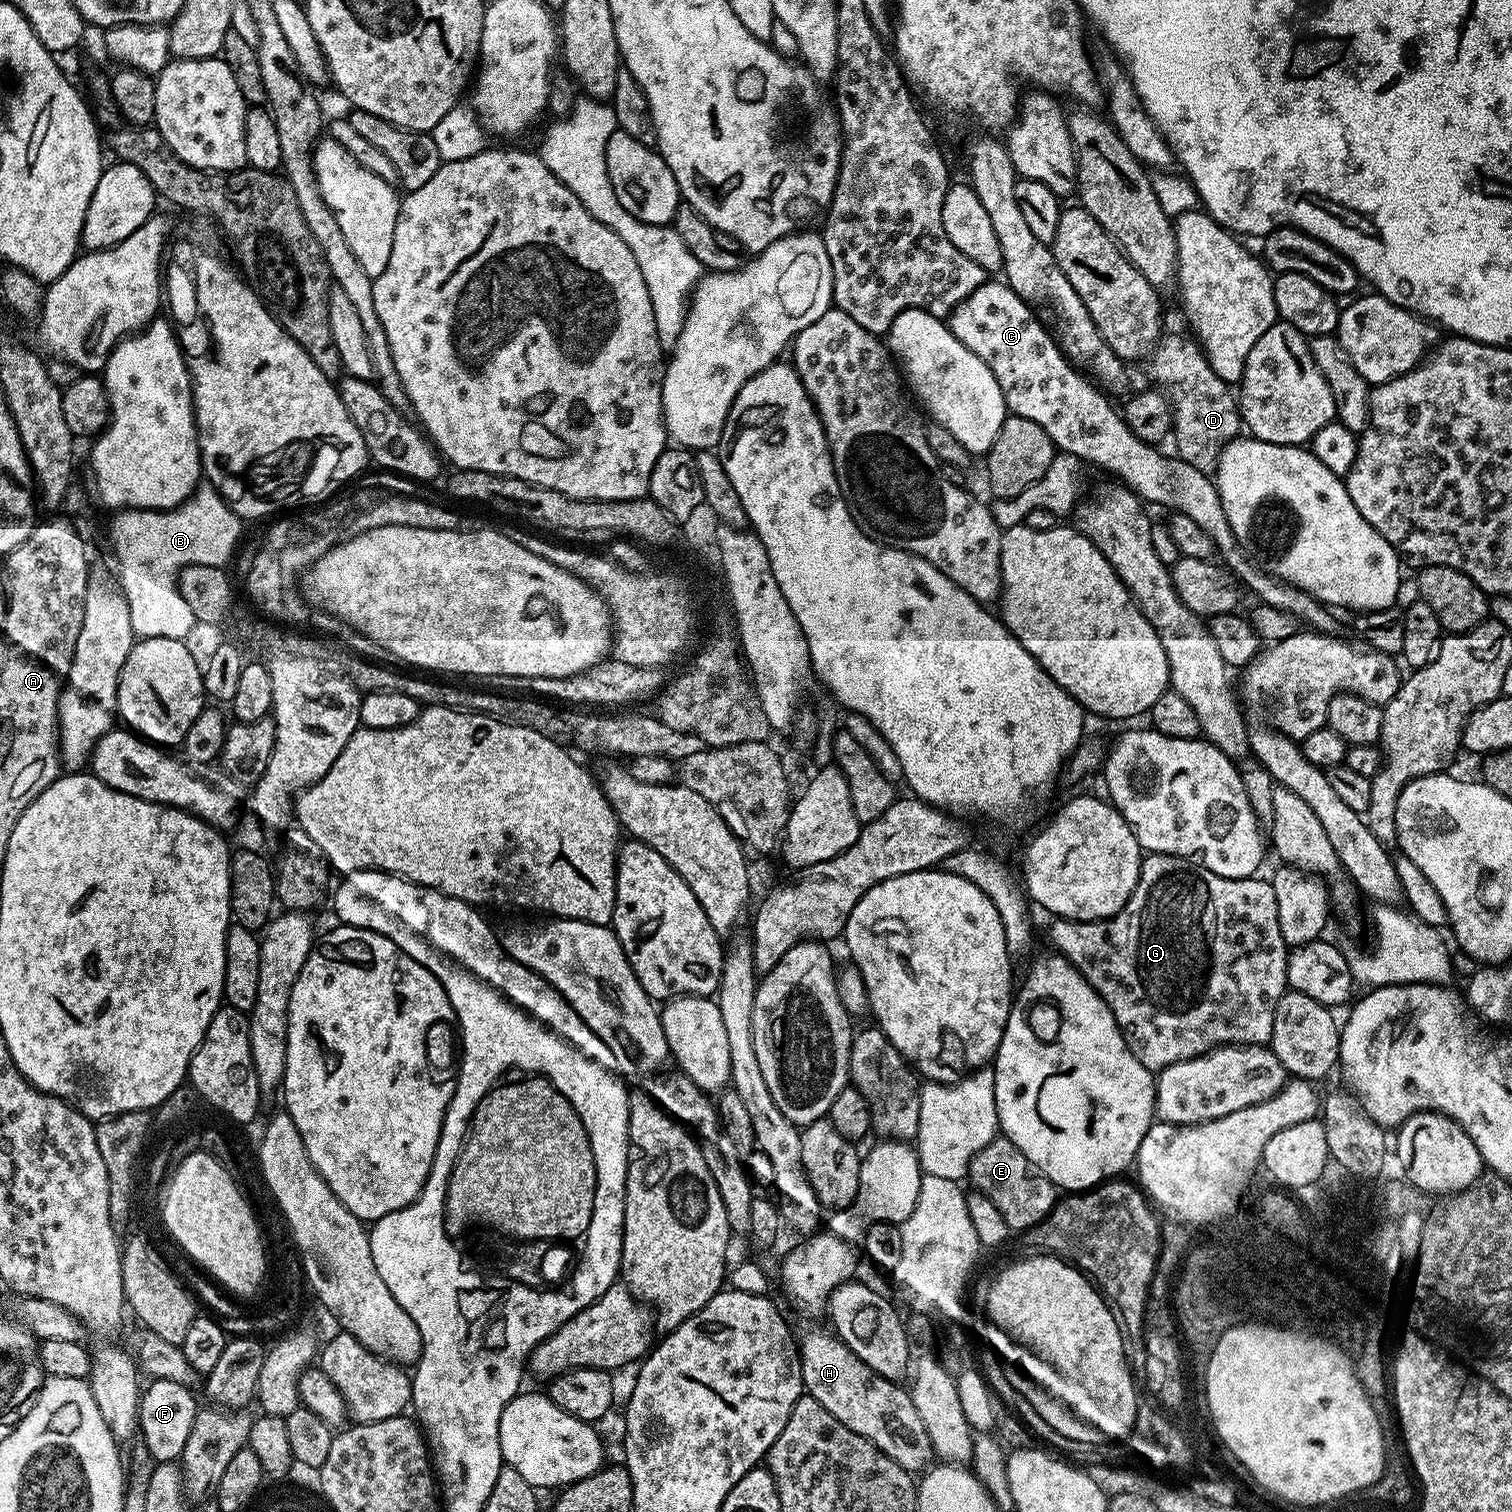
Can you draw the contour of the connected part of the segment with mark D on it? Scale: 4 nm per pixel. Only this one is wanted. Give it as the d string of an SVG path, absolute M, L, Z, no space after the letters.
M1167 336L1156 341L1147 357L1148 376L1156 383L1153 385L1170 393L1170 436L1173 441L1176 439L1175 455L1194 466L1194 470L1202 470L1202 474L1212 476L1222 450L1241 435L1240 405L1230 385L1214 374L1210 362L1204 356L1203 347L1195 339Z

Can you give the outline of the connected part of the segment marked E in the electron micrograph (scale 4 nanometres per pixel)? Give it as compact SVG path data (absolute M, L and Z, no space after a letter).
M997 1138L992 1140L968 1164L967 1179L972 1179L971 1187L980 1192L983 1196L988 1196L994 1206L1006 1218L1009 1229L1023 1230L1032 1228L1038 1221L1044 1220L1052 1213L1052 1207L1055 1206L1058 1199L1058 1189L1056 1185L1051 1184L1041 1172L1032 1165L1006 1138Z

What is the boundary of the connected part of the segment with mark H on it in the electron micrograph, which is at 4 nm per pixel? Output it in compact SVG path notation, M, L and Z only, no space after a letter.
M812 1324L798 1336L805 1393L822 1402L842 1426L854 1430L854 1434L862 1434L862 1438L878 1446L882 1454L898 1462L898 1466L907 1472L916 1474L927 1469L934 1460L930 1434L926 1434L926 1426L922 1426L922 1417L918 1415L907 1387L870 1370L870 1366L849 1350L839 1336L824 1328Z

